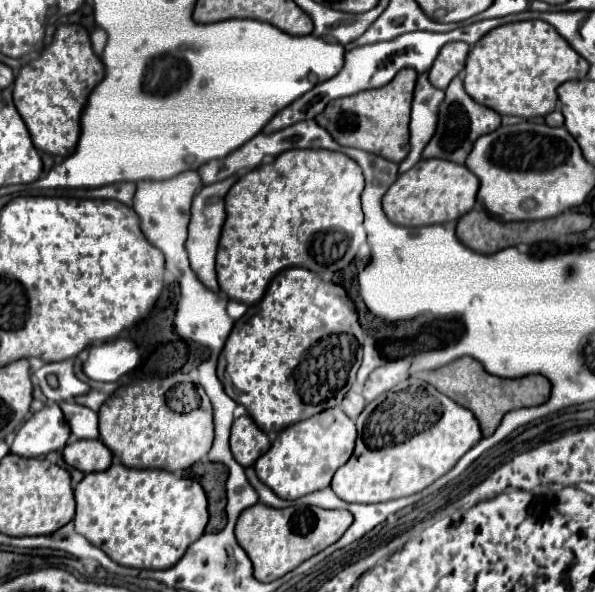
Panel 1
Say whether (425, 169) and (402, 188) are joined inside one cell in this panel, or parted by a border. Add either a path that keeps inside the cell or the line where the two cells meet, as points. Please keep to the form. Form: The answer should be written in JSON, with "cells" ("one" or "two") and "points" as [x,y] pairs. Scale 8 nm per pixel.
{"cells":"one","points":[[420,185]]}

